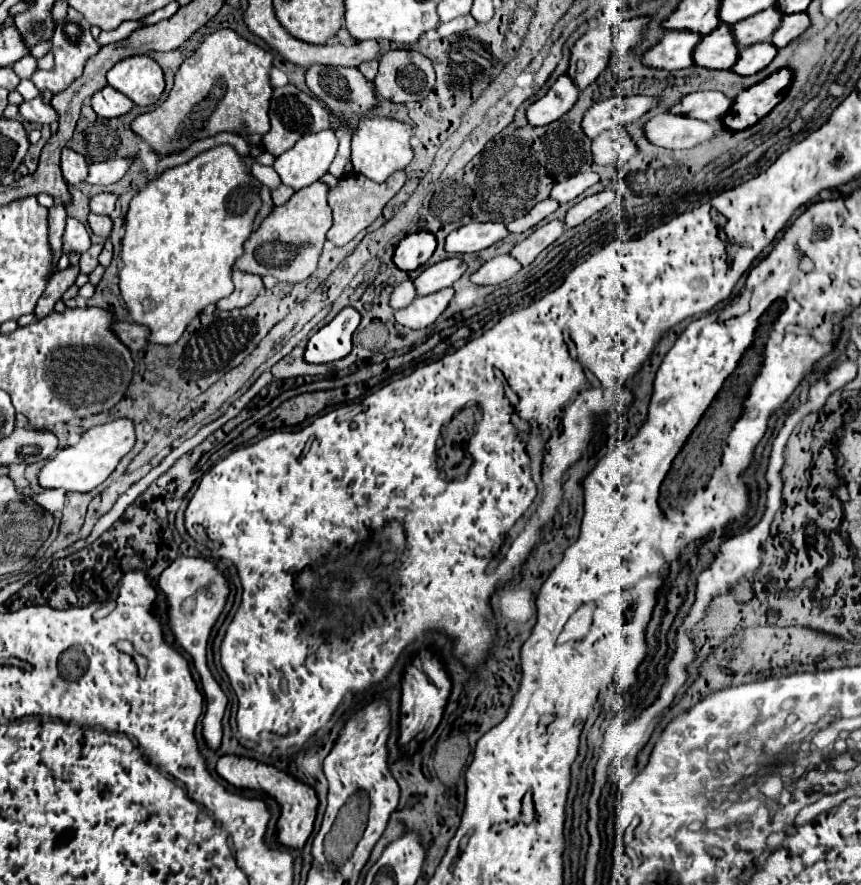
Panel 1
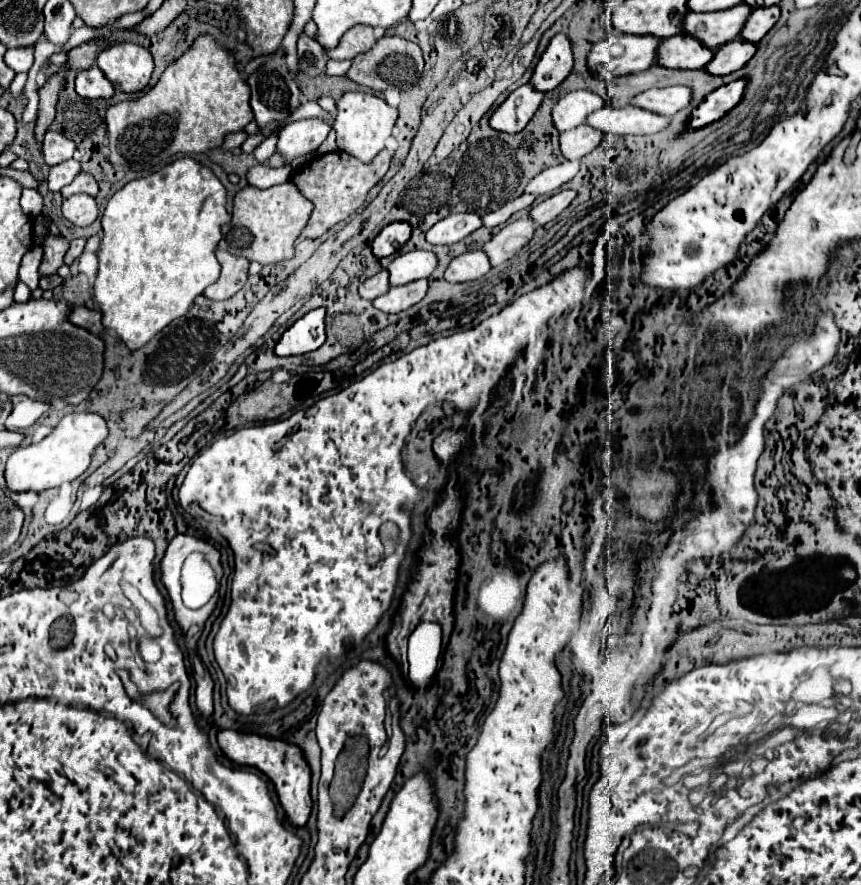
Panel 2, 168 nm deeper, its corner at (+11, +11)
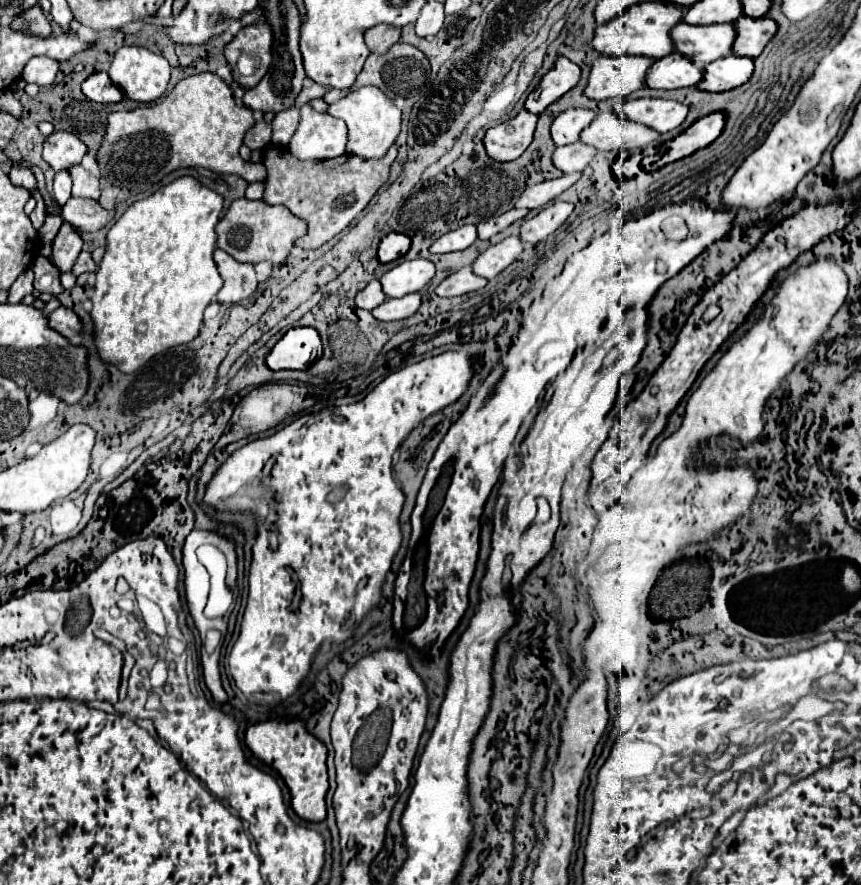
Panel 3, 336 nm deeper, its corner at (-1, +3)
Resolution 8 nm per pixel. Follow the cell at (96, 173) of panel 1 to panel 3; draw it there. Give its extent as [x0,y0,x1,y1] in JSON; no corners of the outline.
[53,170,71,206]

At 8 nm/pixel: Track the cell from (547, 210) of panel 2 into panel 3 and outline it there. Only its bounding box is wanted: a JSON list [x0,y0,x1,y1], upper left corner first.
[519,202,573,244]

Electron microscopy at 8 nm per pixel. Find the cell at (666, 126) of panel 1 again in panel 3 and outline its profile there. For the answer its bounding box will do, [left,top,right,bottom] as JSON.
[581,112,659,152]

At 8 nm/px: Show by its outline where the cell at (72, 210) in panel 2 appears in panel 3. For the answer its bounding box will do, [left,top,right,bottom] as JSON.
[61,198,115,232]

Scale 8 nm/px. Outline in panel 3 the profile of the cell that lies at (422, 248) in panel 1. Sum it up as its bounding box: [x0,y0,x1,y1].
[377,232,411,262]

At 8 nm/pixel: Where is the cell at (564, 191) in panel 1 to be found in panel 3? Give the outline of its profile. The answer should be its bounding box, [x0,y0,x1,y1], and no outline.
[515,174,581,210]

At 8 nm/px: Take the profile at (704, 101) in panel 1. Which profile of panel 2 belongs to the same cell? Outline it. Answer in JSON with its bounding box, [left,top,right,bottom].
[631,86,693,116]

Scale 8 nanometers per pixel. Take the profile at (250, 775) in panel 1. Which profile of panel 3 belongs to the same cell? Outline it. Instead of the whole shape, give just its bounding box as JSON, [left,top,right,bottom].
[245,718,329,822]

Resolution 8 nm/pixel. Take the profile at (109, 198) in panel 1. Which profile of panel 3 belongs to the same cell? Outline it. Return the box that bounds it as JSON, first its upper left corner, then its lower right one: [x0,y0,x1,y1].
[67,166,101,200]

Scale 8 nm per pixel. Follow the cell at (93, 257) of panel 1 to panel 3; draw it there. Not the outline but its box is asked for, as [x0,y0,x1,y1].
[71,252,97,276]

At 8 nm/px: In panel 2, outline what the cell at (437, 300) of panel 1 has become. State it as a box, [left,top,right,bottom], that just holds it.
[373,280,429,314]

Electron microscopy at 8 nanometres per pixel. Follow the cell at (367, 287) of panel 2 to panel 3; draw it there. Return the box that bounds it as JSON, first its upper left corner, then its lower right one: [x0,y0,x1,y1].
[355,280,385,310]

